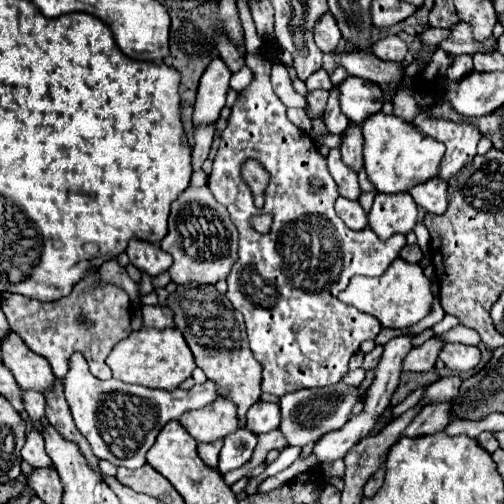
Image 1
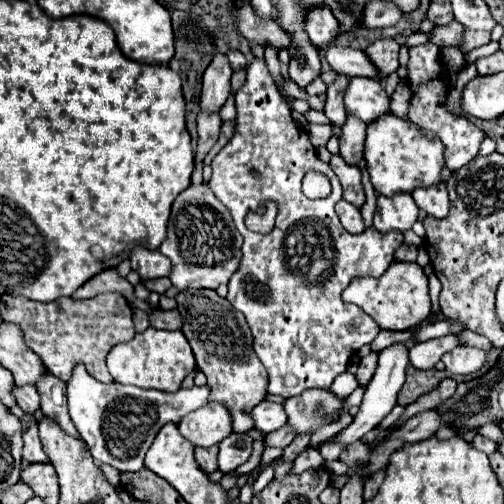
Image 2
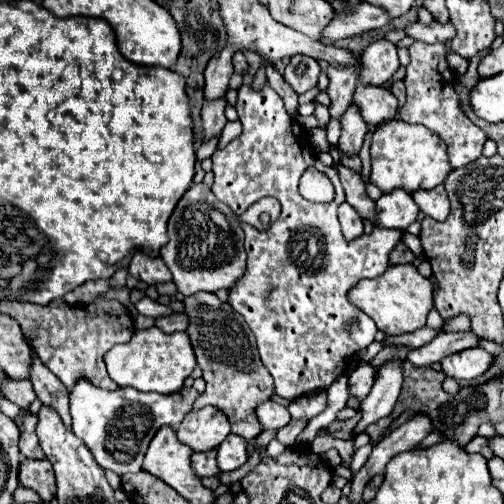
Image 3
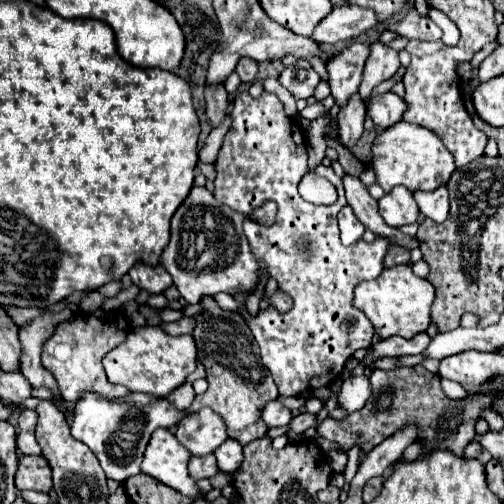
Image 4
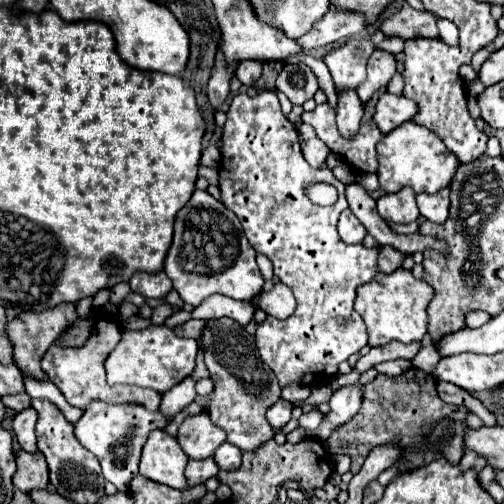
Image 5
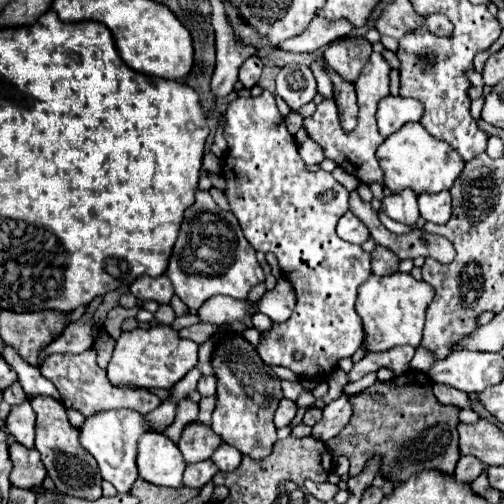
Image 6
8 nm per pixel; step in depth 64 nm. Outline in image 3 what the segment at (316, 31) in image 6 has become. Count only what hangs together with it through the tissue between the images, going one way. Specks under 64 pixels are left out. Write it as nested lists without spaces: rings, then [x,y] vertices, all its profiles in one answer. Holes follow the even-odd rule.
[[[362,2],[360,8],[356,8],[356,12],[334,12],[332,20],[324,28],[322,38],[326,42],[334,42],[334,40],[358,36],[374,28],[382,28],[388,22],[390,22],[390,16],[382,8]]]

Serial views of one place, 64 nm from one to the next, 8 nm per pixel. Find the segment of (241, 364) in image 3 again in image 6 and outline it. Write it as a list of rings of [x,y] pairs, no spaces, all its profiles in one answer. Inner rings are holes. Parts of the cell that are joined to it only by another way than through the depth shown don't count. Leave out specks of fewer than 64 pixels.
[[[232,332],[222,334],[212,356],[212,366],[218,378],[218,402],[212,414],[212,430],[222,442],[238,448],[252,460],[264,460],[272,454],[272,446],[276,444],[272,412],[276,412],[276,404],[284,398],[280,378],[260,360],[256,350],[242,336]]]

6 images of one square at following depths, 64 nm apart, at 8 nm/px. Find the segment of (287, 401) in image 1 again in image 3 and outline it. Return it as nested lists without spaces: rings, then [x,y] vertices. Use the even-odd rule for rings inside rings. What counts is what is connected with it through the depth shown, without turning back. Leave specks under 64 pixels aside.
[[[310,392],[300,396],[298,400],[294,400],[288,410],[292,414],[292,418],[314,418],[318,412],[322,412],[326,408],[326,392]]]

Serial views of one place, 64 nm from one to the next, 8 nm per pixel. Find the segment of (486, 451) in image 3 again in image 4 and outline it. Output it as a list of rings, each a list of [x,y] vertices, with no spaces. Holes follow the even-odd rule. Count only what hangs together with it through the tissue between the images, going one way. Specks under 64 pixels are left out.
[[[470,442],[468,446],[466,446],[466,452],[464,452],[464,458],[466,460],[482,460],[482,464],[486,464],[492,456],[486,452],[486,450],[482,450],[482,448],[478,448],[478,444],[474,442]]]

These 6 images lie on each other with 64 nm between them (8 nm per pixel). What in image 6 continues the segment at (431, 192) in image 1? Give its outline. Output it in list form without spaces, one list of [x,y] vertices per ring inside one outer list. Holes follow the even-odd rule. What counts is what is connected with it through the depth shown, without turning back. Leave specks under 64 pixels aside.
[[[438,192],[438,194],[420,194],[418,196],[418,206],[420,206],[420,216],[426,222],[434,224],[446,224],[452,214],[452,202],[450,202],[450,192]]]

